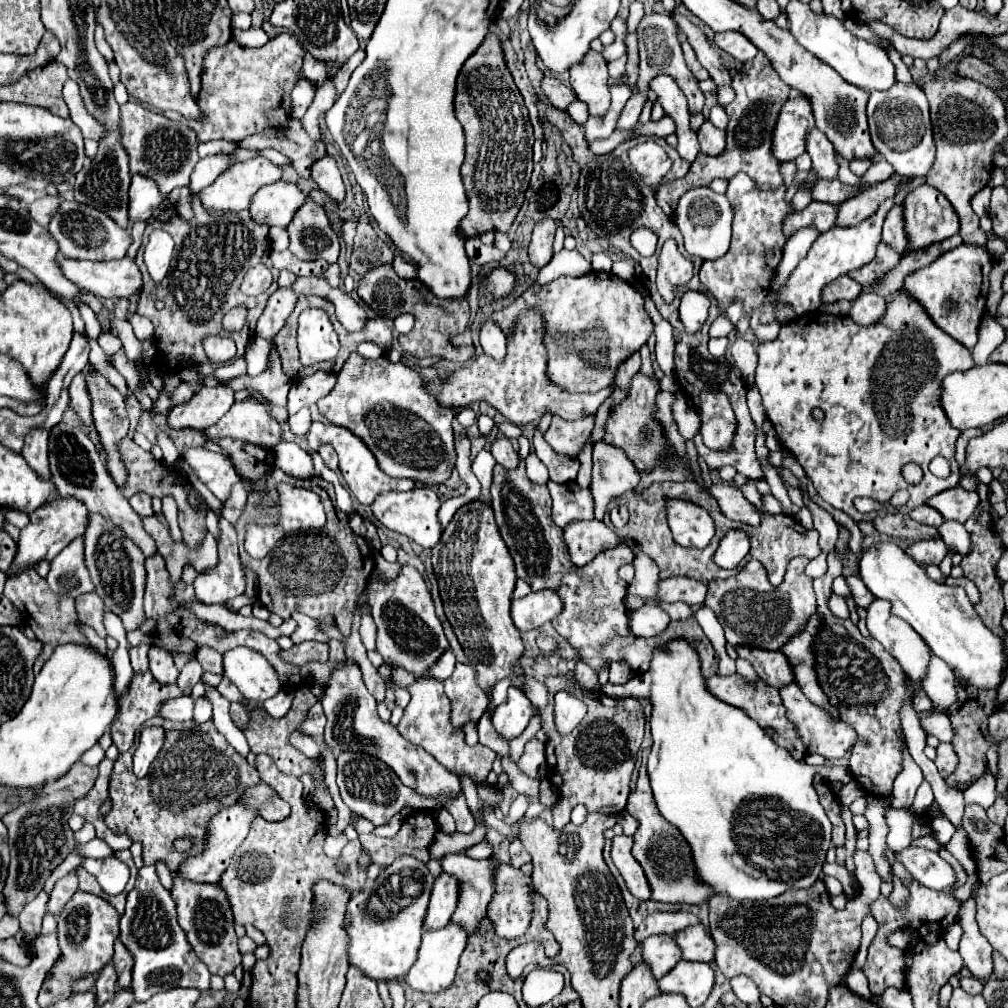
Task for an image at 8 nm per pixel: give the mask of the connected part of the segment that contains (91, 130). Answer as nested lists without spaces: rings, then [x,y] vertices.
[[[67,80],[65,88],[63,88],[63,96],[65,96],[65,102],[67,102],[69,110],[71,110],[71,120],[81,128],[83,138],[91,138],[95,142],[101,142],[107,136],[107,128],[103,126],[103,122],[99,122],[97,118],[93,118],[87,112],[85,104],[83,104],[83,98],[79,96],[77,82]]]

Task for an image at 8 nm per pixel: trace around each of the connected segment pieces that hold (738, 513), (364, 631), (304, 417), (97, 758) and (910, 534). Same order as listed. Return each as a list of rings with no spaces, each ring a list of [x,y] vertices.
[[[711,484],[709,488],[703,486],[719,504],[721,512],[735,522],[747,524],[747,526],[759,526],[761,518],[757,508],[743,496],[743,492],[729,484]]]
[[[371,614],[362,616],[359,633],[365,648],[367,650],[375,650],[375,622],[373,622]]]
[[[304,407],[297,414],[288,418],[288,424],[295,435],[301,436],[307,433],[307,422],[311,421],[309,408]]]
[[[95,744],[91,750],[87,750],[87,754],[83,754],[83,758],[81,758],[81,762],[83,764],[89,764],[89,766],[99,766],[99,762],[105,758],[105,750],[99,746],[99,744]]]
[[[901,512],[877,516],[873,520],[873,526],[881,534],[887,534],[887,536],[897,538],[897,540],[907,540],[907,542],[917,542],[921,538],[933,538],[935,534],[939,534],[937,528],[923,526],[923,524],[911,520],[909,514],[901,514]]]

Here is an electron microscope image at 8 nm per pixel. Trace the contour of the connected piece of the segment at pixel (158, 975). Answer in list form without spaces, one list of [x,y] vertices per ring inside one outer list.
[[[143,866],[139,870],[135,888],[127,894],[125,912],[121,916],[119,940],[121,944],[125,944],[135,962],[131,982],[135,1002],[149,1000],[153,994],[171,988],[197,988],[201,992],[207,992],[211,988],[211,972],[207,970],[207,966],[203,966],[199,958],[195,958],[191,944],[179,928],[175,902],[171,898],[171,892],[161,886],[155,866]]]

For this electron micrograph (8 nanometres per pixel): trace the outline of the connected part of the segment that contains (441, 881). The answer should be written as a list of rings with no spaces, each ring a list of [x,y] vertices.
[[[443,872],[433,884],[423,928],[439,930],[439,928],[447,926],[447,922],[451,920],[451,914],[457,906],[457,898],[459,898],[459,886],[455,886],[455,878],[451,878],[449,874]]]

